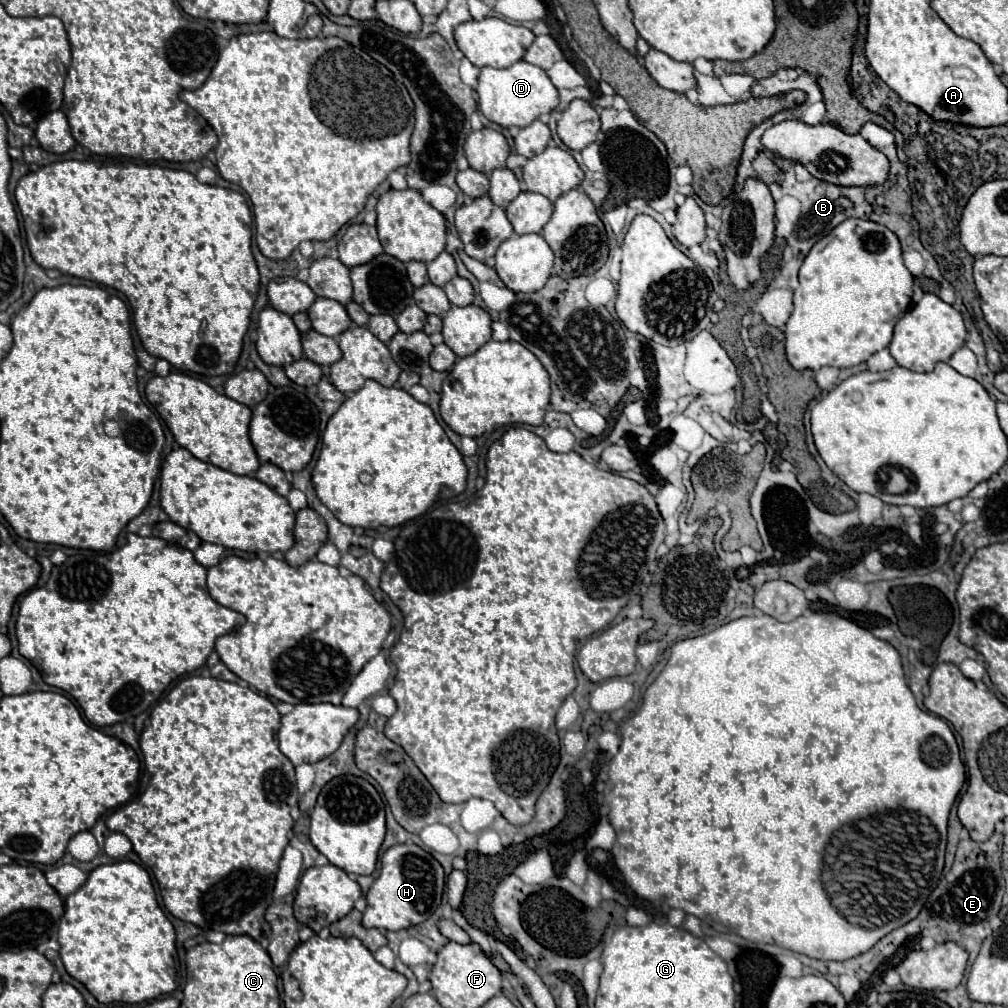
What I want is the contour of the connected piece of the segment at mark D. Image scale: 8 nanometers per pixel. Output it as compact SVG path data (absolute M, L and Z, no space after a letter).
M519 60L513 66L503 68L503 70L489 68L489 66L481 68L477 94L479 94L479 110L491 122L495 122L503 128L529 126L533 120L549 114L559 104L557 88L553 86L553 82L545 74L545 70L541 70L539 66L533 66L525 60Z

